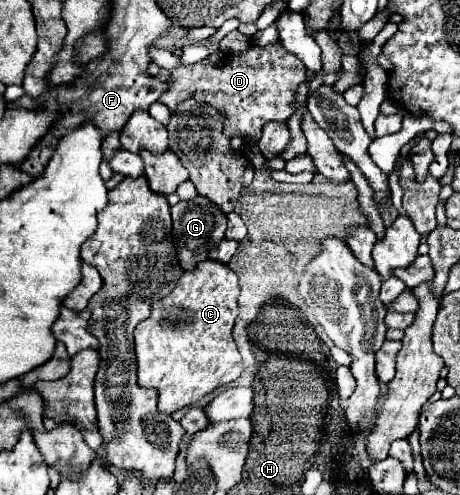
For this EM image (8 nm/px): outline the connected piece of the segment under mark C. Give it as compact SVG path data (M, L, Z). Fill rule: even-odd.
M203 261L195 271L183 273L175 289L155 301L151 315L141 321L133 331L135 357L137 357L137 381L139 385L151 385L159 391L159 411L175 413L197 403L219 385L235 381L243 371L243 361L237 345L231 337L239 297L237 275L221 261ZM169 315L177 315L175 325L167 321Z

